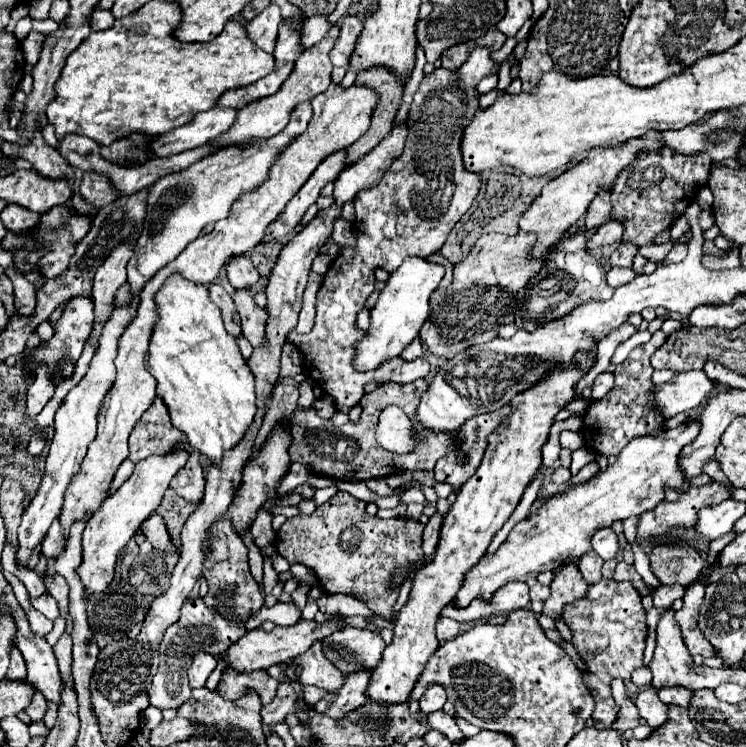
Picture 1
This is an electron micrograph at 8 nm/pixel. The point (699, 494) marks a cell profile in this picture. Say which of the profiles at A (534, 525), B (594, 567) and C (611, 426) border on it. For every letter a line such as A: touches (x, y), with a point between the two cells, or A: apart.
A: touches (652, 508)
B: apart
C: apart

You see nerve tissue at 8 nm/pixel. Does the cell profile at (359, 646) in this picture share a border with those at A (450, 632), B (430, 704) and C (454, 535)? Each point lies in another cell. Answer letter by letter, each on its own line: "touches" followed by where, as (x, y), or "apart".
A: apart
B: apart
C: touches (380, 658)

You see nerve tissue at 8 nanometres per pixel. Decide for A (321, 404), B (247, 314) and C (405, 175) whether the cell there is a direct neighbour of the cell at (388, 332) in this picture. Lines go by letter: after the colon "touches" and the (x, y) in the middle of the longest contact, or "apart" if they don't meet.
A: apart
B: apart
C: touches (368, 370)

